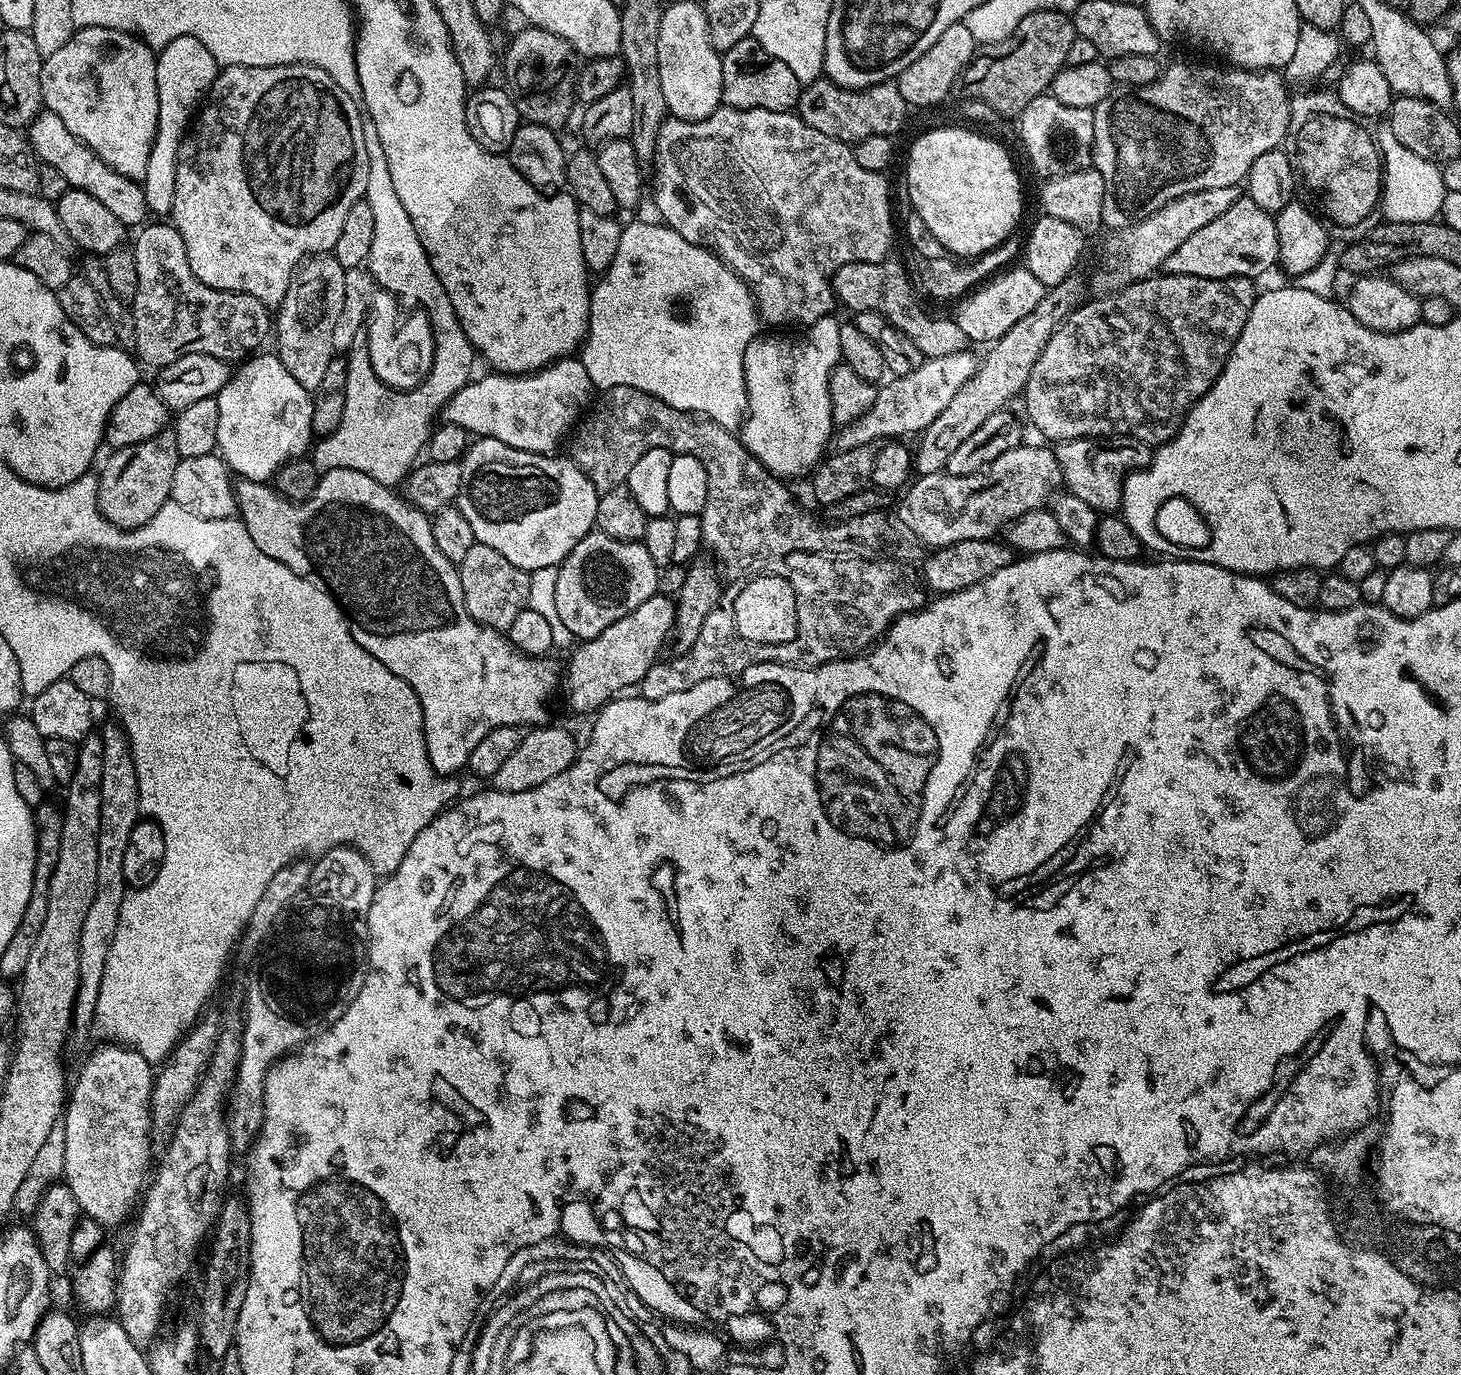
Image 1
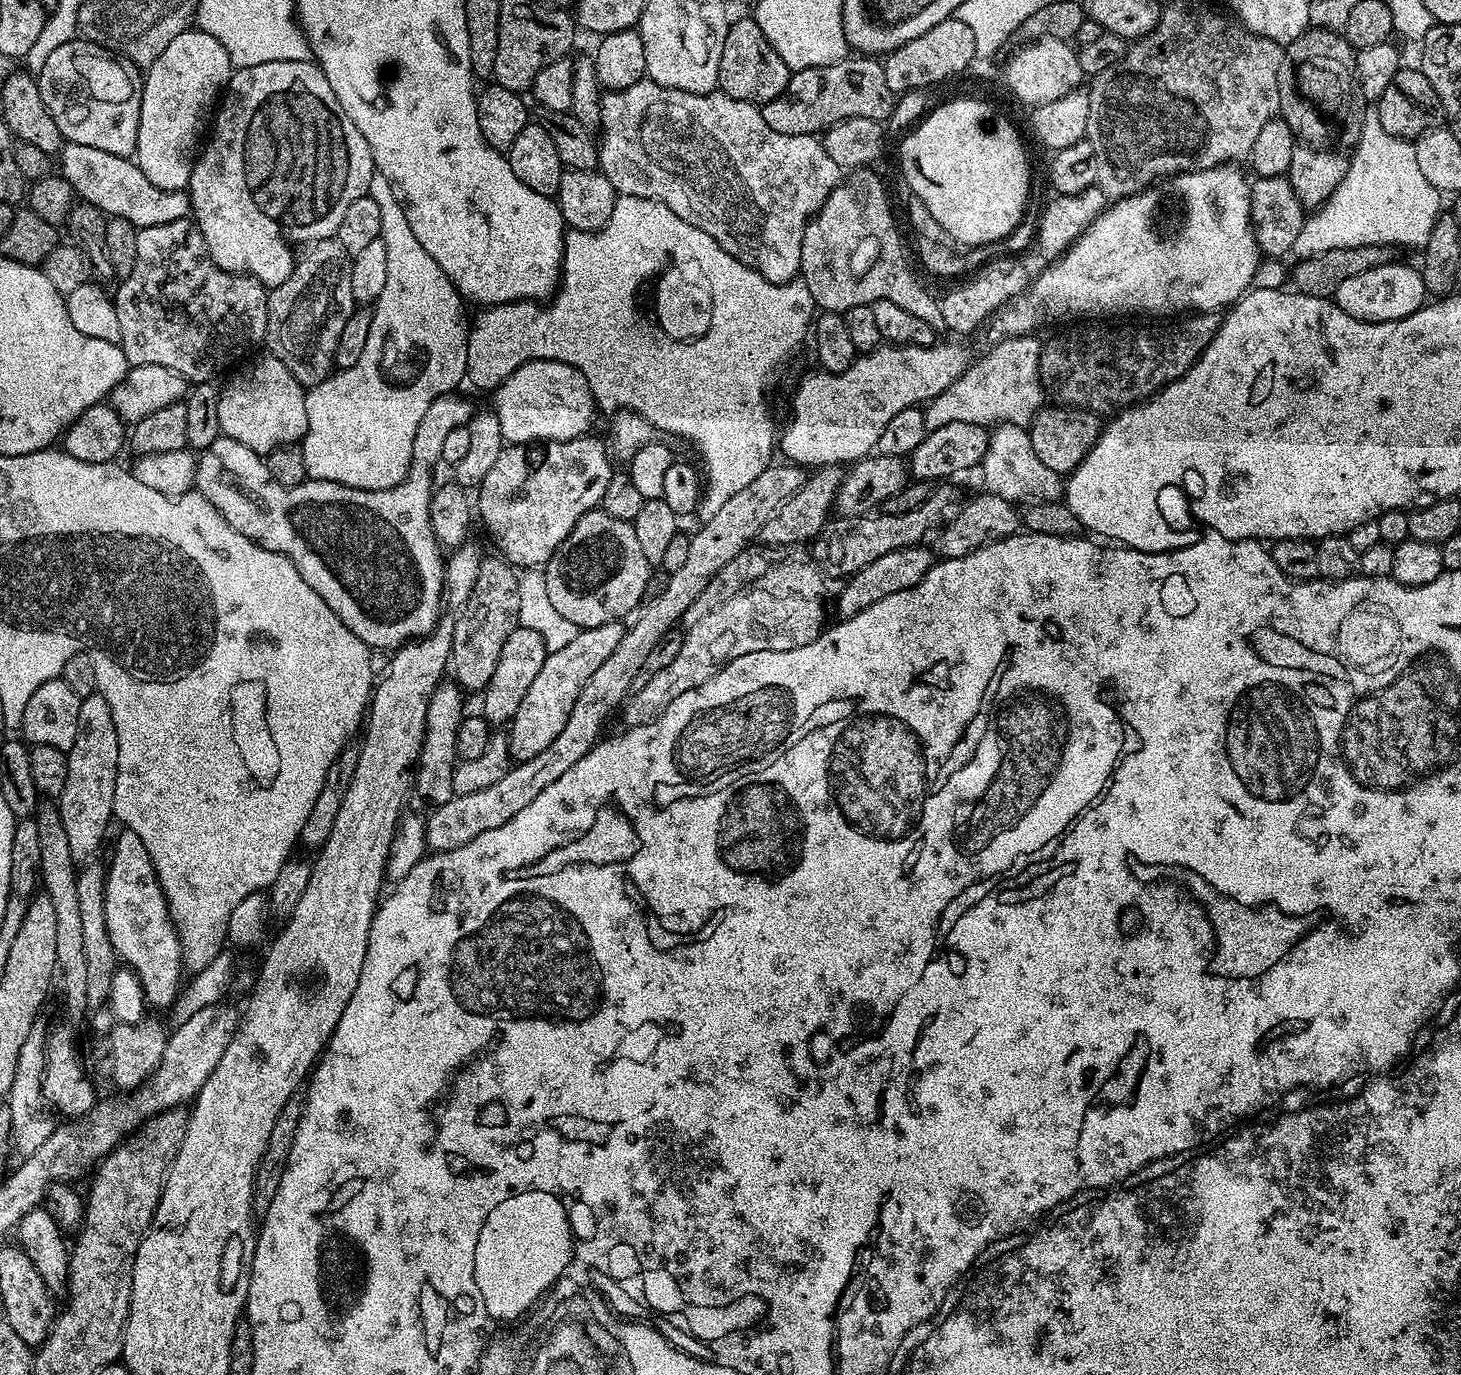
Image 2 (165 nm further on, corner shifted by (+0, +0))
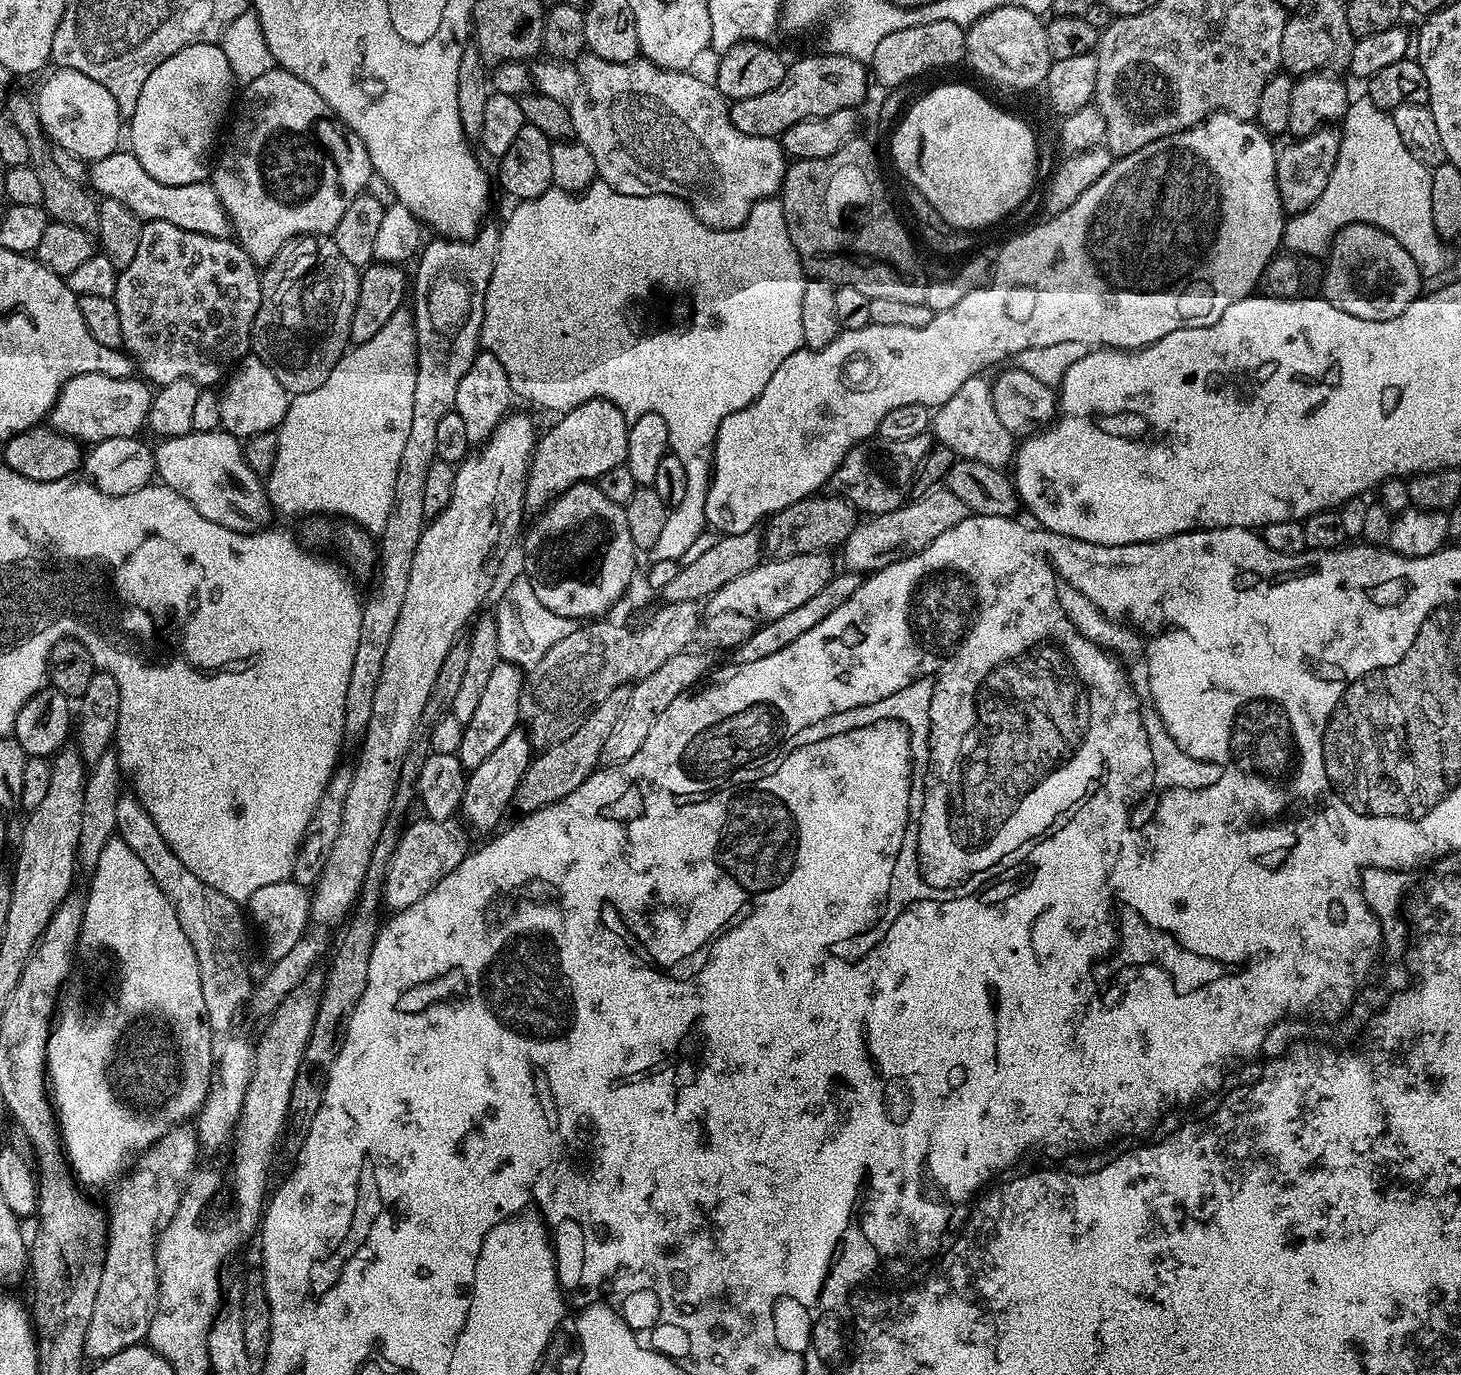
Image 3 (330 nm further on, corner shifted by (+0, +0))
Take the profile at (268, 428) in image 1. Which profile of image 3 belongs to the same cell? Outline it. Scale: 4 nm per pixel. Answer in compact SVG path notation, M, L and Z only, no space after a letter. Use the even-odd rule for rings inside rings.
M251 354L245 355L235 365L227 380L223 385L225 388L220 396L220 404L218 400L218 420L223 431L237 438L245 438L244 436L256 436L259 432L272 432L280 427L288 410L290 394L282 382L274 378L274 370L266 361Z

